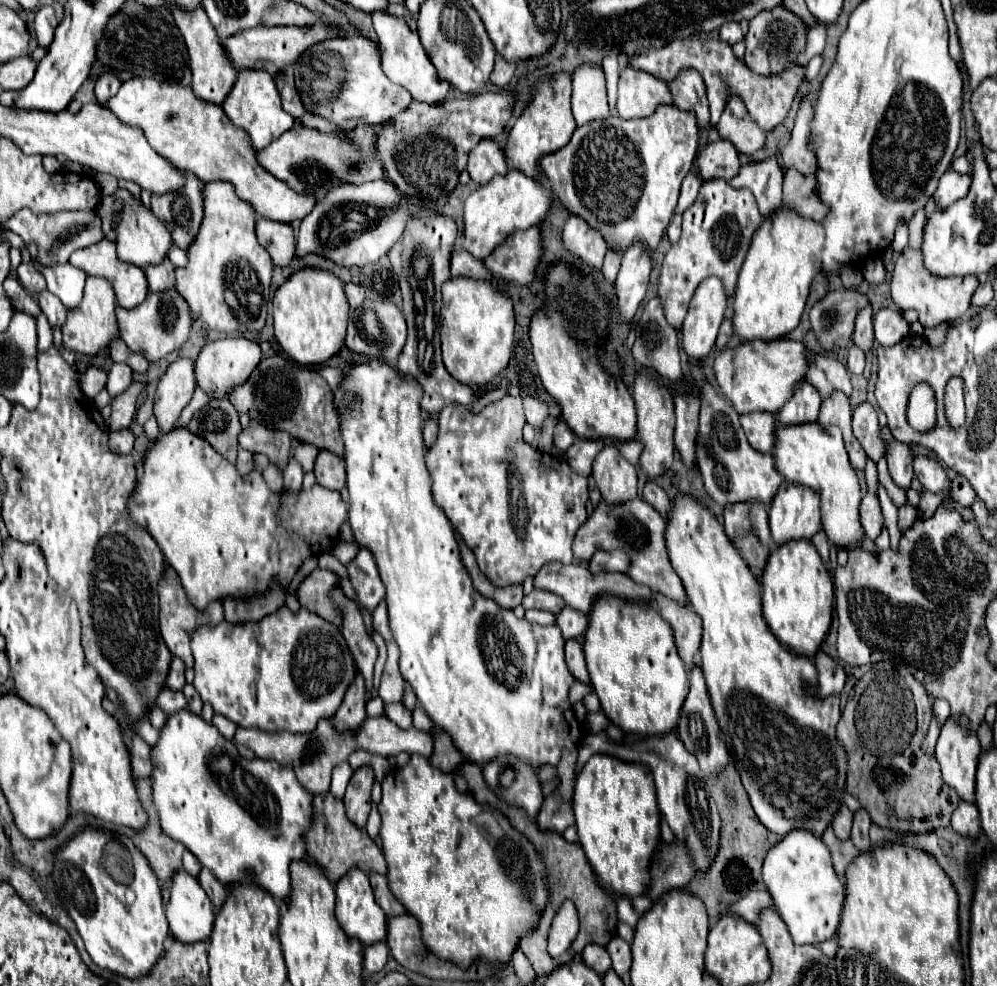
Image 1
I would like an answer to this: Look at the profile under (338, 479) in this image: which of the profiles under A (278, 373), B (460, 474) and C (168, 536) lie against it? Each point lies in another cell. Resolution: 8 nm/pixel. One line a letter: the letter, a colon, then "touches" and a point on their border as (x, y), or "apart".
A: touches (331, 452)
B: apart
C: touches (327, 487)

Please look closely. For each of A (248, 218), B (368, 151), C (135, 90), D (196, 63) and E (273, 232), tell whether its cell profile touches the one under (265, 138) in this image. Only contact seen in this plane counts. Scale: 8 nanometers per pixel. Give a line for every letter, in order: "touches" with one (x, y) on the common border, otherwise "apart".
A: apart
B: touches (275, 138)
C: touches (238, 127)
D: touches (231, 87)
E: apart

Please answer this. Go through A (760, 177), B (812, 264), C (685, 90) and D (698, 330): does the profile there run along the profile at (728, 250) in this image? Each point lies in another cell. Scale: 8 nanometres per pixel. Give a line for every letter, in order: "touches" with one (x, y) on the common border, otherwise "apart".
A: touches (751, 193)
B: touches (746, 255)
C: apart
D: touches (695, 290)

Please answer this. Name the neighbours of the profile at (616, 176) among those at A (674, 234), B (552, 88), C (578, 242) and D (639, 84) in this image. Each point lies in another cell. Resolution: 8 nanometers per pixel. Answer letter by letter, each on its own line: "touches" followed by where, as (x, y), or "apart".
A: touches (668, 225)
B: touches (556, 149)
C: touches (593, 227)
D: touches (641, 117)

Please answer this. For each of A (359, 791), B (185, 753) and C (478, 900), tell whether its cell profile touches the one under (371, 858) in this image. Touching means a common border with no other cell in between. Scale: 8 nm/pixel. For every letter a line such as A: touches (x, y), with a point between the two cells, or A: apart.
A: touches (349, 818)
B: touches (308, 827)
C: touches (386, 862)

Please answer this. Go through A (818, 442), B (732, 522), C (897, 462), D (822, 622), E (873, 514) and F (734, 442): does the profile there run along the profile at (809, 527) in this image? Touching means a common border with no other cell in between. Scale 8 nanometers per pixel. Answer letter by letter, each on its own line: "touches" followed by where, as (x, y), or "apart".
A: touches (813, 491)
B: touches (769, 527)
C: apart
D: touches (793, 539)
E: apart
F: touches (775, 494)

